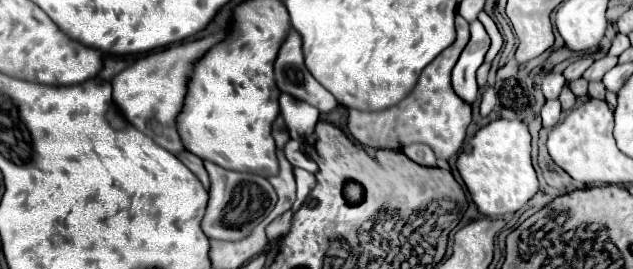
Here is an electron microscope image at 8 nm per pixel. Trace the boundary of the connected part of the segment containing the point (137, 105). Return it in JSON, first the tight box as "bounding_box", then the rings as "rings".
{"bounding_box":[111,31,225,155],"rings":[[[225,31],[205,37],[205,39],[199,39],[199,41],[171,45],[169,49],[149,53],[149,55],[137,59],[135,65],[123,69],[111,81],[111,85],[113,85],[113,101],[121,109],[125,119],[133,127],[137,127],[139,131],[149,135],[155,143],[165,147],[167,151],[171,151],[175,155],[181,153],[183,145],[181,145],[181,139],[175,129],[175,117],[183,105],[183,97],[187,91],[187,77],[191,75],[195,59],[205,55],[207,49],[211,49],[221,39],[225,39]]]}

